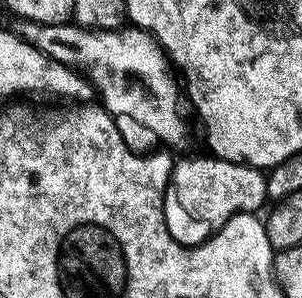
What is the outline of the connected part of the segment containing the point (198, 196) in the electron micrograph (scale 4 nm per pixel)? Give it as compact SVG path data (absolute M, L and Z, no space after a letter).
M182 159L170 168L166 184L166 227L178 243L198 241L207 233L218 231L234 215L261 212L262 202L267 202L266 175L247 163L233 163L227 159Z

